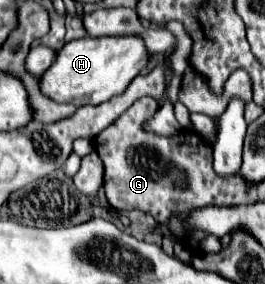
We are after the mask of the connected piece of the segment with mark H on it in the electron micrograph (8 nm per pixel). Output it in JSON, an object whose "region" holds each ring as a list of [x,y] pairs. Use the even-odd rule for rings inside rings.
{"region":[[[136,35],[120,37],[82,37],[66,43],[54,65],[40,77],[42,93],[58,103],[98,105],[126,91],[128,83],[142,73],[150,61],[150,51],[144,45],[144,39]]]}

